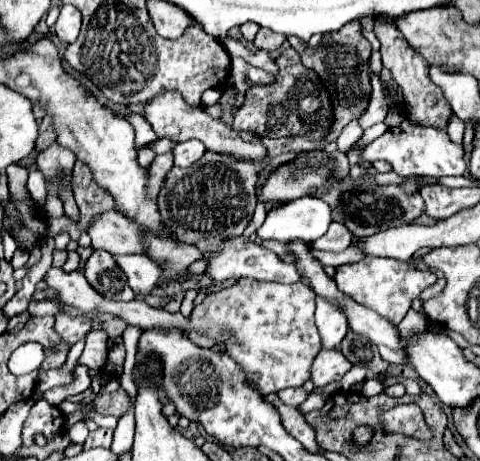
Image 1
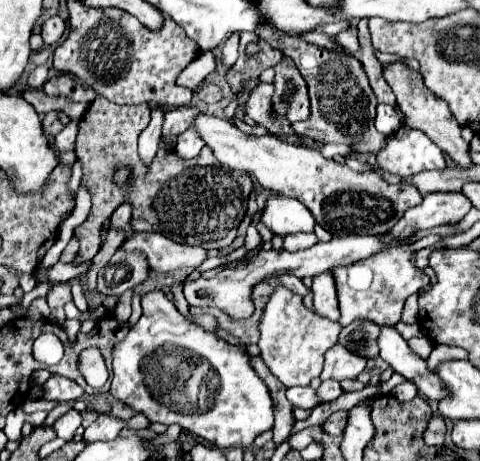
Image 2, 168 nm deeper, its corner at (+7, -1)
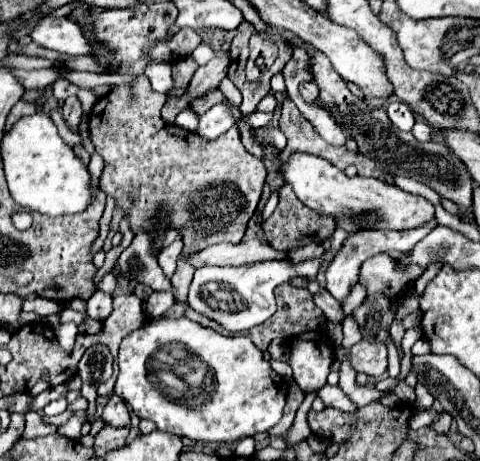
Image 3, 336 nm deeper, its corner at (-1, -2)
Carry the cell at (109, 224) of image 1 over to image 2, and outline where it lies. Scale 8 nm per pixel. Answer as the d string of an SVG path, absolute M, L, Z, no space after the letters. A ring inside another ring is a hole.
M134 232L132 238L124 240L122 250L142 250L154 274L166 274L174 270L194 270L206 260L206 250L202 246L178 244L158 232L156 234Z

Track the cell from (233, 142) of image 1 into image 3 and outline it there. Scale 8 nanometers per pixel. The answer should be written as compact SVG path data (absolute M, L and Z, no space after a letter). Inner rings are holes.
M276 149L272 153L272 161L284 183L294 189L304 205L320 215L332 215L336 219L336 227L344 229L348 235L366 229L414 229L434 217L434 205L428 199L406 193L376 177L346 177L338 167L316 155L292 151L284 161L282 151Z

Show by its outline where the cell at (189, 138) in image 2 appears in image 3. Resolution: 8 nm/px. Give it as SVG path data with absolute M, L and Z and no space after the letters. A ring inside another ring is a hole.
M230 101L214 105L212 109L208 109L204 115L198 117L198 127L196 127L196 135L200 135L202 139L216 139L220 137L224 131L228 131L234 125L234 119L230 115Z

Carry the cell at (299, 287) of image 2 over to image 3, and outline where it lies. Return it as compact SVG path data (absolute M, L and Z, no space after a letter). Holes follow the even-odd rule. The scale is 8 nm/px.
M320 291L320 293L316 293L316 295L312 295L312 299L314 299L314 303L324 311L324 315L326 315L326 319L328 321L334 321L334 323L342 323L342 319L344 319L344 315L342 315L342 309L340 309L340 303L328 293L328 291Z

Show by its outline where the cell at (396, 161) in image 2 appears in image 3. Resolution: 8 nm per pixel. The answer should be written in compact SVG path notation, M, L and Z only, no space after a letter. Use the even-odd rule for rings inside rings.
M416 121L416 125L414 125L414 137L416 137L416 141L420 141L420 143L432 141L432 127L428 127L428 125L422 123L422 121Z

